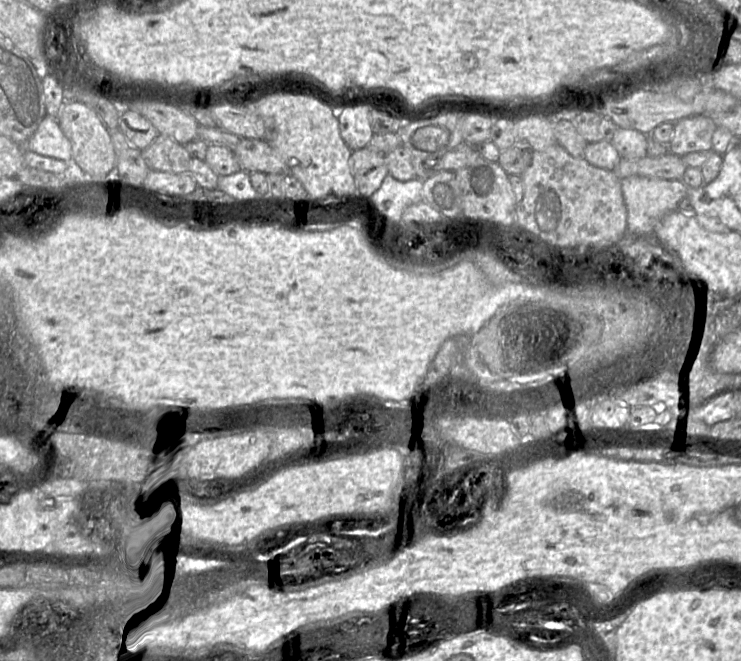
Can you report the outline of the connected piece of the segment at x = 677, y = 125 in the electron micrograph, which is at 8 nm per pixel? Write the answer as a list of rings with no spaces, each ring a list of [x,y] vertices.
[[[693,115],[674,123],[674,132],[668,150],[677,156],[691,152],[712,150],[715,123],[707,116]]]

